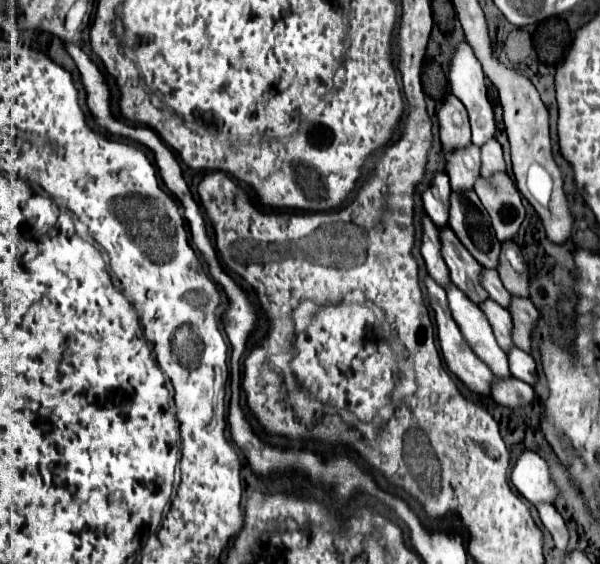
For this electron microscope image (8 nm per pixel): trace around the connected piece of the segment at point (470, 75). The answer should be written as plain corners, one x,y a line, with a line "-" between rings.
462,40
454,46
452,54
450,54
450,88
452,88
452,94
456,98
460,98
460,102
466,106
468,110
468,116
470,116
470,124
472,124
472,142
476,146
482,146
488,138
494,136
496,132
496,124
494,124
494,112
492,112
492,106
488,102
488,96
486,96
486,84
484,84
484,72
482,72
482,64
480,60
474,56
474,50
472,46

